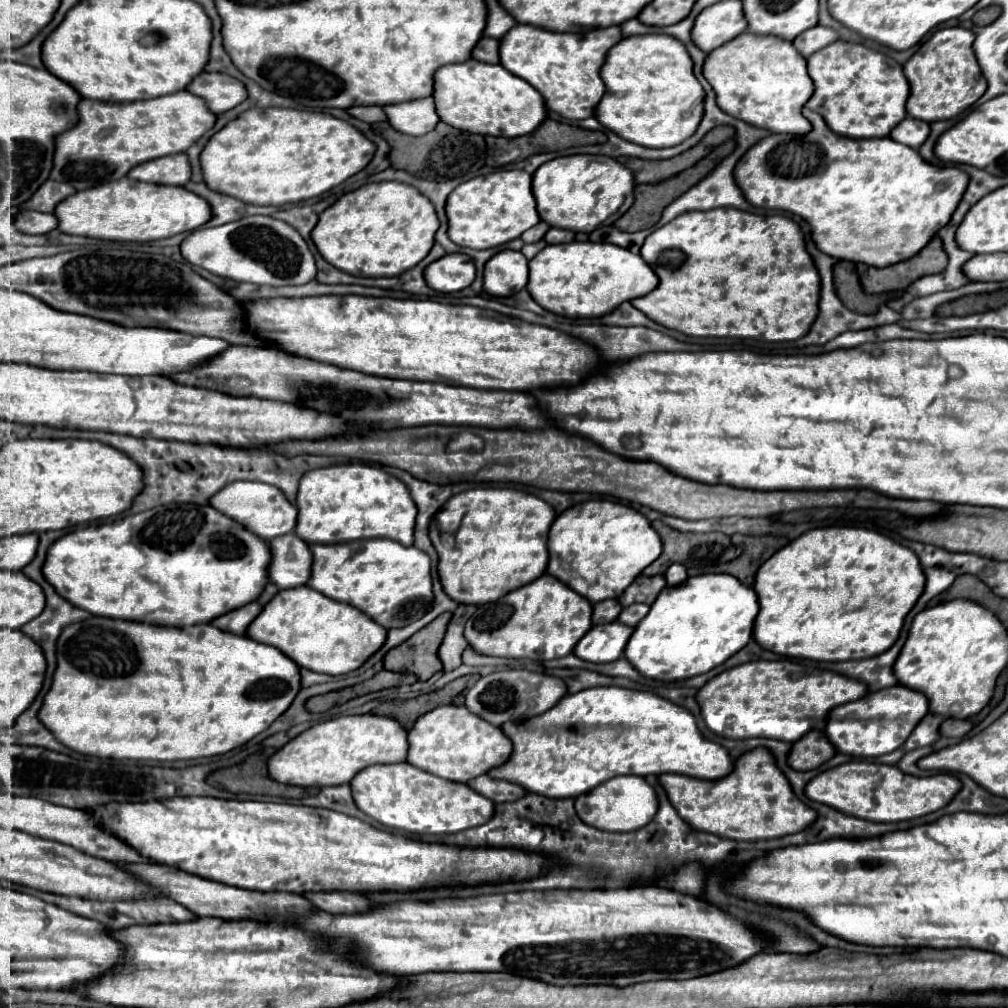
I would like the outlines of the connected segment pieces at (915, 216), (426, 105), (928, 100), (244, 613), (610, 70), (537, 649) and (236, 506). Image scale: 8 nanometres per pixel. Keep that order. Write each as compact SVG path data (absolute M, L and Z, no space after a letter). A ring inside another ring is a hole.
M804 108L804 116L812 124L808 134L770 134L754 144L736 164L736 184L750 204L802 216L814 232L814 244L818 244L818 250L832 258L862 262L876 268L912 258L942 226L948 224L966 190L966 172L952 166L928 164L914 148L906 148L888 136L870 140L838 136L826 126L820 114L808 108ZM940 184L946 184L946 188L940 190Z
M432 96L414 102L402 102L394 106L384 106L388 122L394 130L408 136L424 136L440 122Z
M942 28L936 30L904 64L904 76L910 84L910 98L906 102L906 112L910 118L924 122L954 118L986 92L986 80L982 78L980 66L976 62L972 42L972 30Z
M248 602L248 604L236 608L232 612L226 612L222 616L214 618L212 624L218 626L218 628L222 628L222 630L226 630L226 632L244 634L246 628L248 628L248 624L260 614L260 610L262 610L262 606L258 602Z
M666 34L622 38L616 46L610 48L600 74L606 84L606 94L598 102L594 116L600 124L610 128L620 138L646 148L668 148L684 142L696 132L704 110L704 90L692 72L690 54L680 40L674 40Z
M544 574L538 580L508 592L506 596L502 596L498 602L492 604L482 604L476 608L474 616L468 618L466 628L464 628L464 636L468 640L468 644L484 654L484 656L502 656L502 658L530 658L530 660L554 660L554 658L562 658L568 656L574 646L578 644L578 640L590 630L592 622L592 604L578 596L572 588L568 588L566 584L562 584L558 578Z
M262 482L228 484L226 488L222 488L222 492L216 492L210 498L210 506L222 512L224 516L238 520L238 524L242 524L248 532L254 532L262 540L272 540L274 536L290 534L296 526L296 506L292 506L278 488Z

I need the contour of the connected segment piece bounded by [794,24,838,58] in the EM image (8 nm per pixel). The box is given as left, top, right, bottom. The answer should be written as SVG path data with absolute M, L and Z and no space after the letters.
M818 24L818 26L802 32L800 36L796 36L794 38L794 46L798 48L798 52L804 58L808 58L810 54L818 52L820 48L824 48L824 46L836 42L836 40L838 40L838 34L832 28L826 28L826 26L820 26Z

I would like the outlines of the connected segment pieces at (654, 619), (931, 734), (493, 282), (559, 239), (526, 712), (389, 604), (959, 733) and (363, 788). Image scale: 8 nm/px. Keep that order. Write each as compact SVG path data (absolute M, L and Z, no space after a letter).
M730 574L692 576L680 586L666 586L650 606L646 620L634 628L624 656L646 678L686 680L704 674L732 654L750 638L758 614L756 592Z
M926 714L926 720L922 720L922 724L918 724L918 728L914 728L914 732L910 734L910 740L906 740L902 750L910 752L920 746L930 746L934 740L938 740L938 728L940 728L942 720L944 720L942 716Z
M500 250L484 266L484 290L490 296L512 296L528 282L528 260L522 252Z
M550 228L544 236L546 244L562 244L562 242L572 242L574 232L572 230L560 230L560 228Z
M500 670L488 676L482 676L468 692L466 692L466 708L480 718L488 720L490 724L504 724L504 722L520 722L528 720L536 714L550 710L562 696L566 694L566 684L556 676L546 676L528 670Z
M376 538L346 544L310 544L310 550L314 564L308 586L332 600L362 610L386 630L408 626L432 608L430 558L414 546L406 548L394 540Z
M946 718L942 722L940 728L940 736L944 738L962 738L966 732L972 730L972 722L970 720L954 720L954 718Z
M408 762L368 766L352 778L350 786L354 802L366 816L388 828L410 834L454 834L482 826L494 814L494 802L478 796L478 792L474 792L468 784L438 778Z

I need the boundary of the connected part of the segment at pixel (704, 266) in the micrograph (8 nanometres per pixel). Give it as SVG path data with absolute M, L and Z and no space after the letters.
M718 208L718 210L706 210L706 212L680 214L678 218L674 218L672 222L658 228L656 232L652 232L646 238L640 256L646 260L646 264L652 266L652 270L660 278L660 284L650 294L646 294L642 298L634 298L632 300L634 308L638 308L640 312L646 312L646 316L650 316L650 320L654 320L656 324L662 324L662 326L678 330L678 332L686 332L688 336L696 334L696 336L702 336L702 338L708 338L708 336L716 336L716 338L768 338L768 342L798 340L810 330L810 324L814 322L814 318L818 314L820 274L818 274L810 254L806 252L800 226L794 220L780 214L763 216L744 210L736 210L736 208Z

